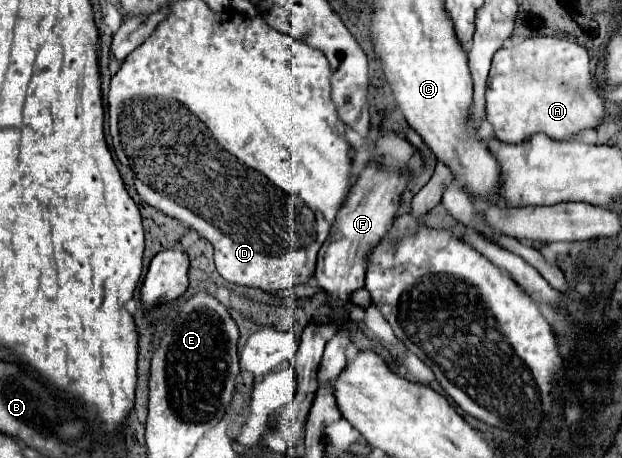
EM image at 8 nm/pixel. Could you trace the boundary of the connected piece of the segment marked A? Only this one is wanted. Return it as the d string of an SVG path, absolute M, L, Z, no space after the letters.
M528 37L514 47L496 51L486 85L486 119L500 141L518 145L536 133L546 133L550 139L564 141L584 129L596 129L602 123L604 113L604 99L600 97L596 77L590 71L588 53L578 43L556 37Z

